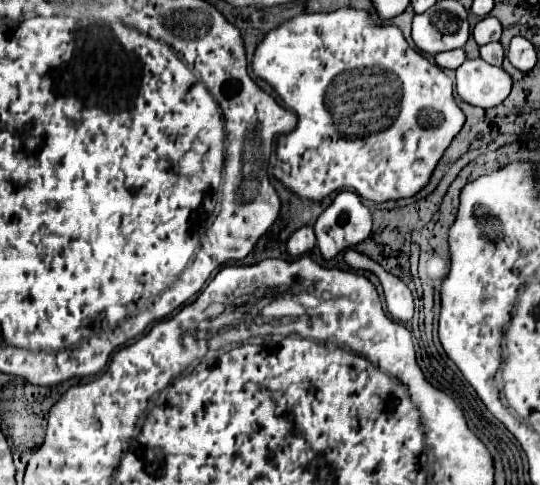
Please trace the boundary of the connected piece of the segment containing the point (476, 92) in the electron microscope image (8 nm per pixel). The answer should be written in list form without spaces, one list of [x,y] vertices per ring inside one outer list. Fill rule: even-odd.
[[[465,60],[457,68],[457,94],[463,102],[479,108],[493,108],[501,104],[511,92],[511,76],[485,60]]]

